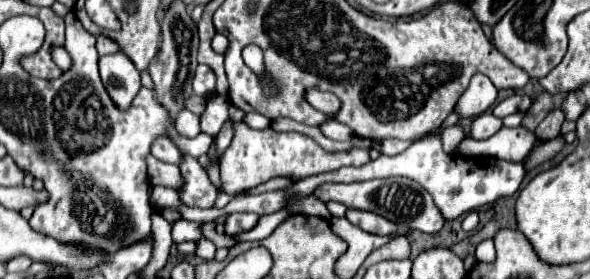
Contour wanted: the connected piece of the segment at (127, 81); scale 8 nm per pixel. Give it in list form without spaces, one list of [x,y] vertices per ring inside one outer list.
[[[122,50],[100,56],[100,76],[116,106],[122,110],[128,109],[134,94],[138,94],[142,86],[141,74],[132,60]]]

